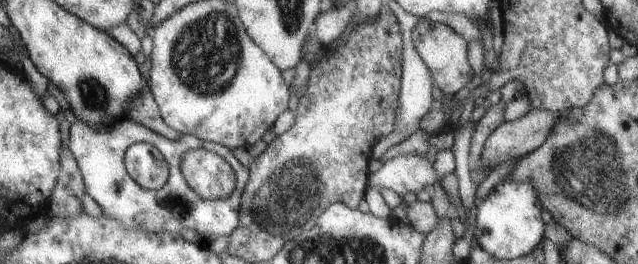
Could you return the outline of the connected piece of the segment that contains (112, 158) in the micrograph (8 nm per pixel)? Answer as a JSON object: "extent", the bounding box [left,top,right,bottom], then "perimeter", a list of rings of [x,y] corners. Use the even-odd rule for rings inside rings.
{"extent":[71,117,249,239],"perimeter":[[[124,117],[116,124],[109,126],[95,126],[78,119],[72,125],[71,132],[71,150],[76,154],[83,169],[89,194],[97,200],[106,217],[117,219],[130,228],[143,228],[154,233],[180,233],[180,229],[192,229],[211,239],[221,235],[230,235],[238,227],[241,197],[249,181],[249,167],[242,165],[232,154],[232,150],[226,146],[201,140],[192,134],[182,134],[178,139],[171,140],[140,125],[130,117]],[[138,142],[151,143],[157,147],[169,163],[169,176],[162,189],[146,189],[129,176],[124,162],[125,151],[128,146]],[[198,148],[221,155],[235,169],[237,185],[227,198],[203,200],[186,183],[180,171],[181,155],[186,150]]]}

